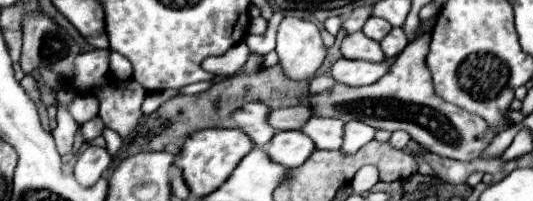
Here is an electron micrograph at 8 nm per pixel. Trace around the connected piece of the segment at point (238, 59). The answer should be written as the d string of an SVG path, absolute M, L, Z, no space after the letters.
M242 41L242 43L238 43L236 47L232 47L232 49L230 49L226 55L222 55L222 57L208 57L208 59L202 63L202 67L204 67L206 71L210 71L212 75L232 77L234 73L238 73L238 71L244 67L244 63L248 61L248 55L250 55L250 51L248 51L246 43Z

